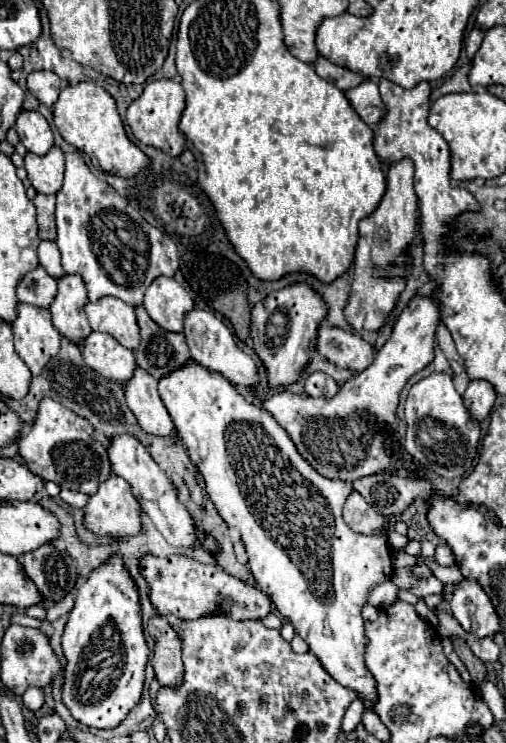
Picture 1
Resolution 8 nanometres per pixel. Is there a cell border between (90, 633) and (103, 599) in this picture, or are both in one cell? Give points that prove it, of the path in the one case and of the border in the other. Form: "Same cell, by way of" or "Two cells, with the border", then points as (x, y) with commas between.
Same cell, by way of (98, 606)

